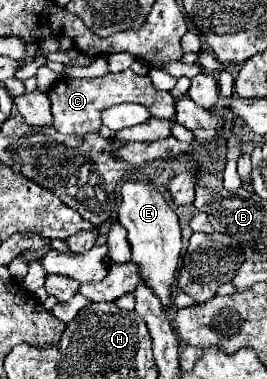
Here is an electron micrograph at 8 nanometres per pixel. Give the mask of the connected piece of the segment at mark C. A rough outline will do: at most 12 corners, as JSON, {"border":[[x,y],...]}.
{"border":[[132,69],[60,79],[50,91],[54,127],[84,135],[100,111],[140,103],[172,119],[174,99]]}

